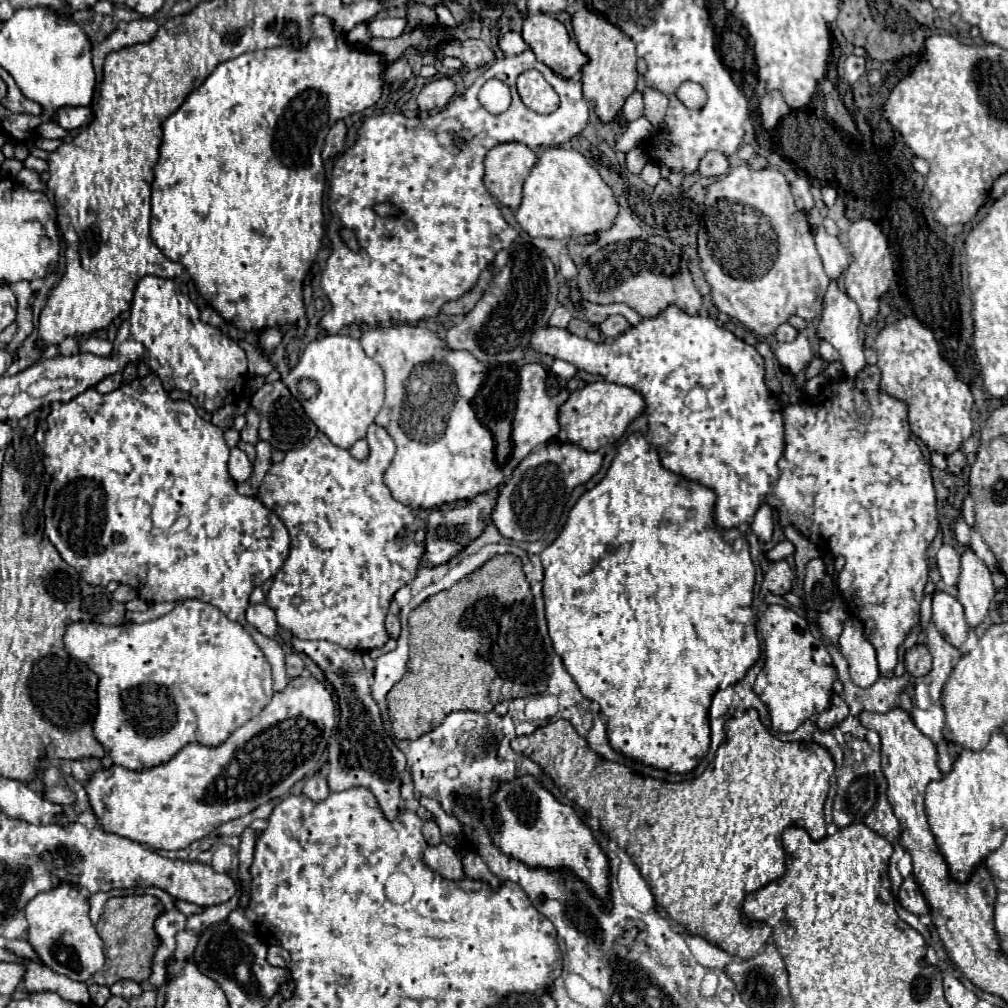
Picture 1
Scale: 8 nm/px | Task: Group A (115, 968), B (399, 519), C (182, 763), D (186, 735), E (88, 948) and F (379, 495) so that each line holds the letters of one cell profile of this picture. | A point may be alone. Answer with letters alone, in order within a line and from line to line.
A
B F
C
D
E

